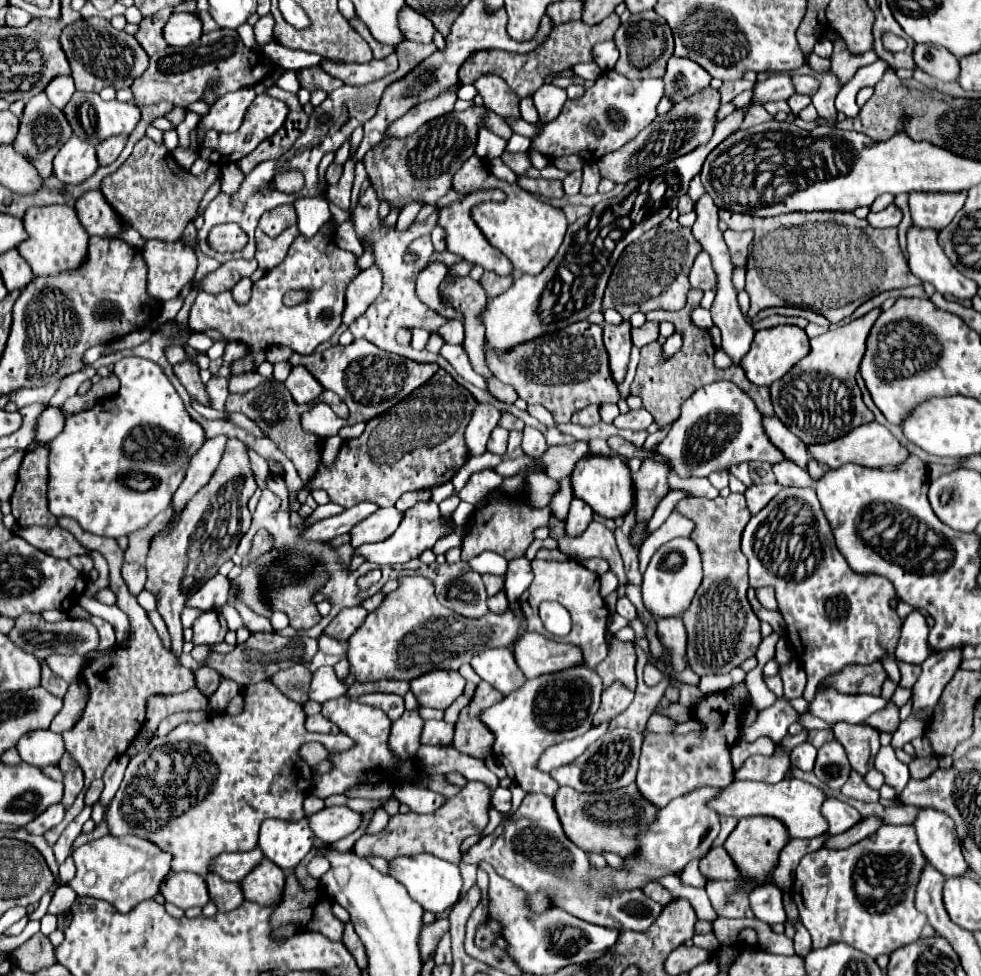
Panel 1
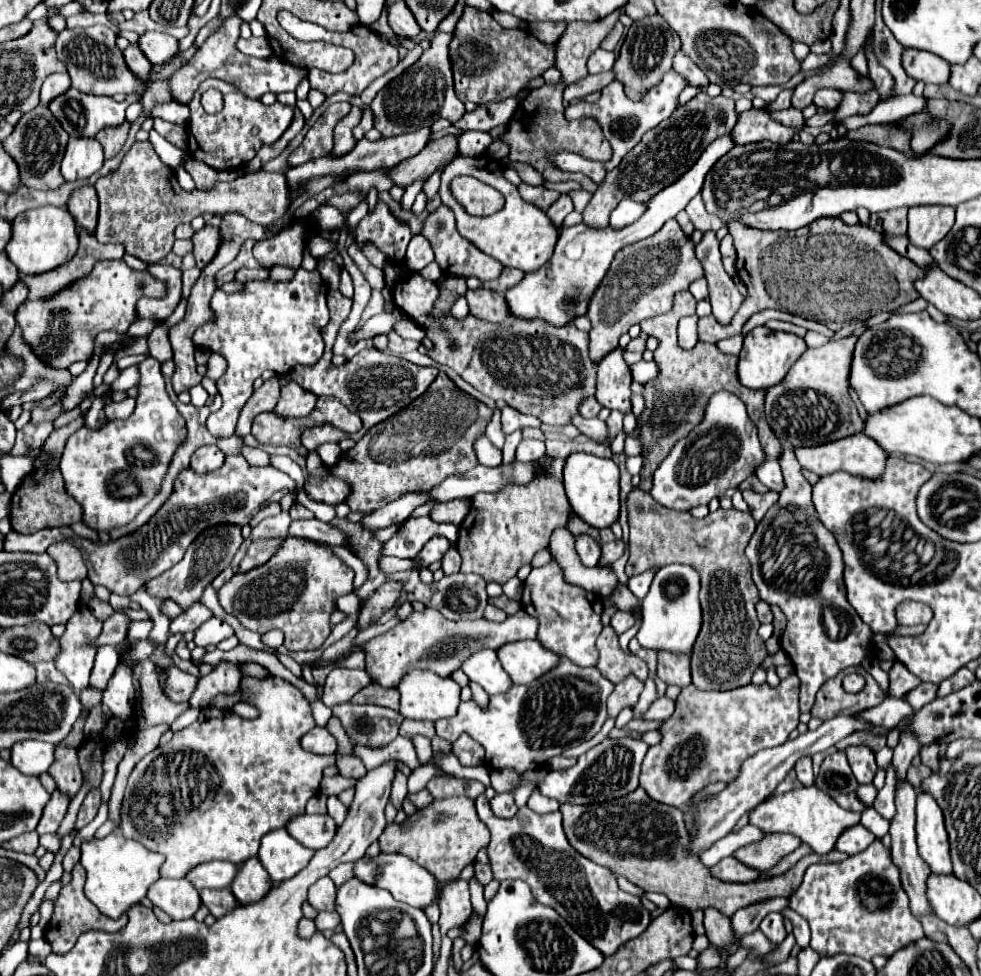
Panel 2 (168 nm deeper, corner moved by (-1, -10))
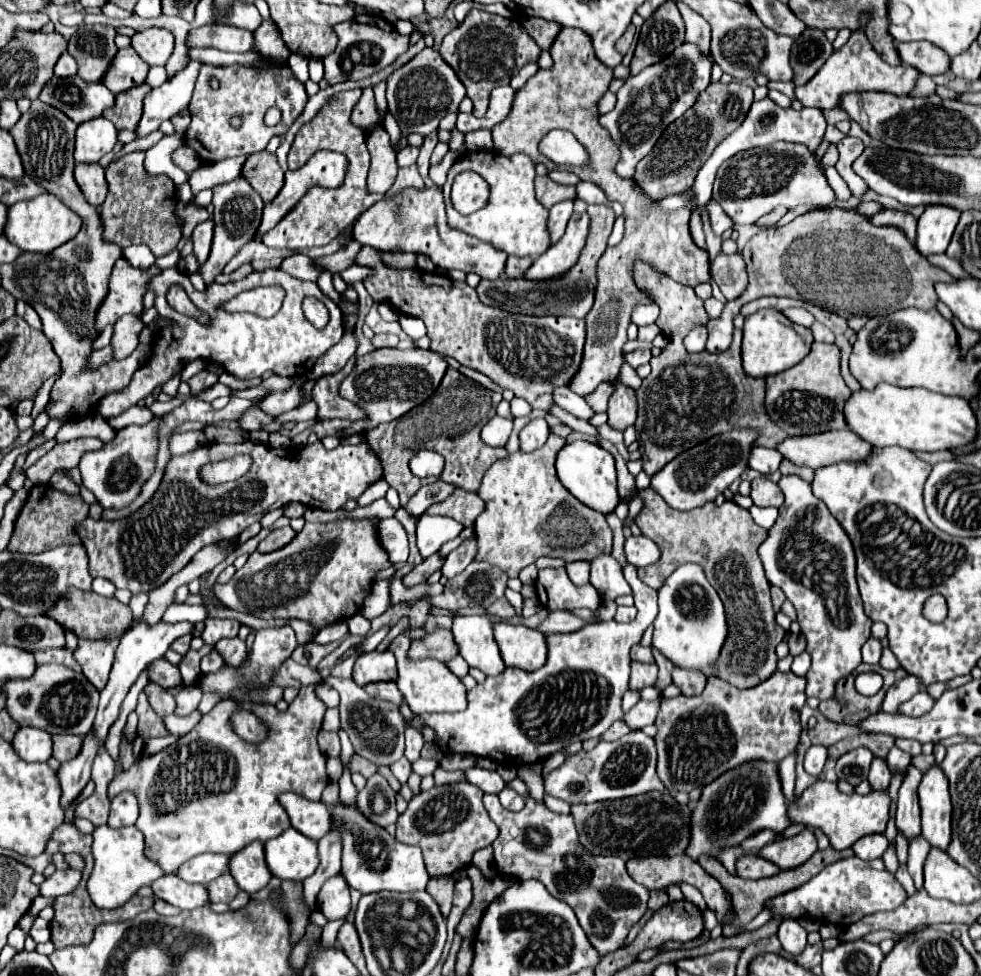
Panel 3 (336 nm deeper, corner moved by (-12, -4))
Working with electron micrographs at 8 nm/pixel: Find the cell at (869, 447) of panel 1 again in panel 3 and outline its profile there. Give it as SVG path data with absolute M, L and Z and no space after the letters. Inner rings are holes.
M842 429L808 437L786 437L776 445L776 451L798 467L818 469L840 461L862 461L872 451L872 445L850 429Z

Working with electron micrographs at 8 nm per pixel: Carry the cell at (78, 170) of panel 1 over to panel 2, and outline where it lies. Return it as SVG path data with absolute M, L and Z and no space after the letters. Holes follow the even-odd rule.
M71 137L65 157L61 161L61 175L65 181L87 179L103 167L103 149L97 139Z

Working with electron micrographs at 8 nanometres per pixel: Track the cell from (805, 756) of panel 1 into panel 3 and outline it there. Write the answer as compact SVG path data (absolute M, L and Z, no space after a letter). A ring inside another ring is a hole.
M812 745L804 755L804 771L810 775L820 775L826 763L826 747Z

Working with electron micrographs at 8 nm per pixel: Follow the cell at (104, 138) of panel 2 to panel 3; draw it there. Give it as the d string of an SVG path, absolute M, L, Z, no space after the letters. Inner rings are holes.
M138 85L132 87L124 93L116 95L116 105L112 105L112 109L106 109L102 115L106 119L110 119L116 129L130 129L134 131L134 127L138 125L140 117L142 117L142 99L144 95L150 91L150 85Z

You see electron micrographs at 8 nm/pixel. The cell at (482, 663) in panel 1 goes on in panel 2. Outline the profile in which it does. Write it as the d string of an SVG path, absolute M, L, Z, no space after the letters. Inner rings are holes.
M483 649L473 653L461 667L465 675L479 683L489 695L501 695L503 691L509 691L513 681L509 679L507 671L501 667L501 661L495 651Z

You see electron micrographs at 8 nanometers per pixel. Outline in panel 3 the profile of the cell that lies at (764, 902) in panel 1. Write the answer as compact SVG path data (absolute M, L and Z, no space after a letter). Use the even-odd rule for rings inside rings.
M784 921L776 935L782 943L782 949L790 955L800 955L806 947L806 935L808 933L798 921Z

